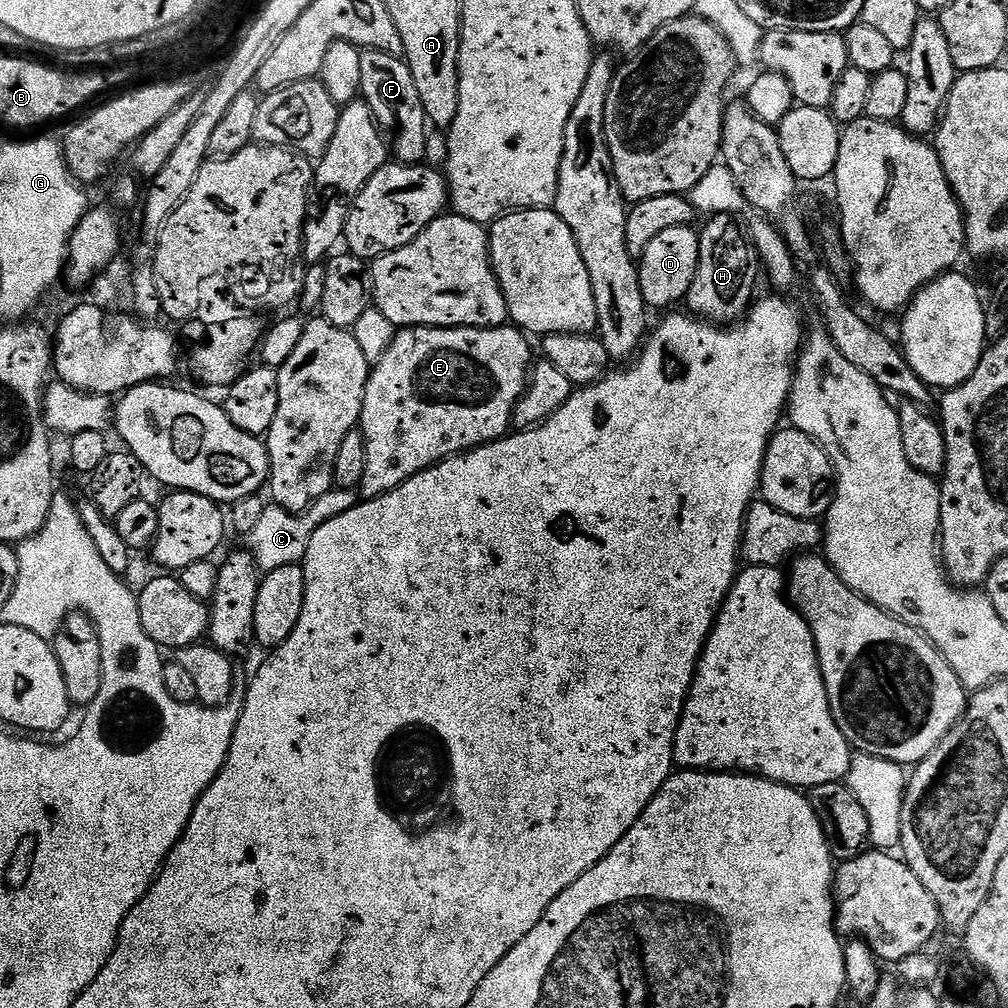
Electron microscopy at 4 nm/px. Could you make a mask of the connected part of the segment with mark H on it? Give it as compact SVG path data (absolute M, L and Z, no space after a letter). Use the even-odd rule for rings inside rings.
M716 214L700 232L700 253L698 254L698 270L694 274L694 282L690 286L686 297L687 311L691 315L717 326L732 326L743 321L748 314L748 309L754 303L756 292L756 279L762 276L762 261L760 253L747 227L739 224L737 217L732 214Z

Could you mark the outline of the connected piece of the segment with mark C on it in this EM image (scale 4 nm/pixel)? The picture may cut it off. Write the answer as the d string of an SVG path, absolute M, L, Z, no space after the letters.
M333 487L318 502L314 502L305 512L287 512L282 505L272 502L262 510L262 518L254 526L252 532L247 533L247 547L256 560L256 566L261 573L278 570L278 566L300 564L306 554L306 546L310 546L310 538L314 538L314 530L318 526L326 526L330 518L338 518L338 514L346 514L356 504L361 503L362 497L355 488Z

